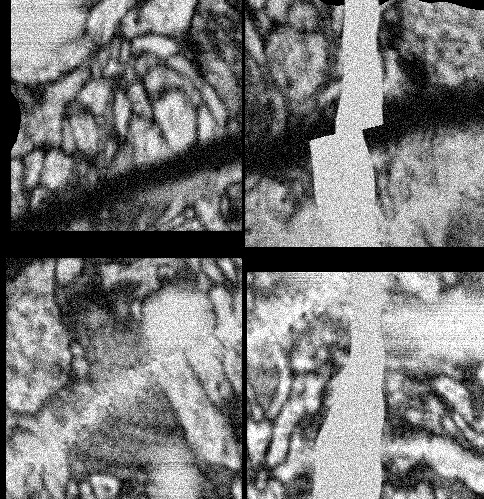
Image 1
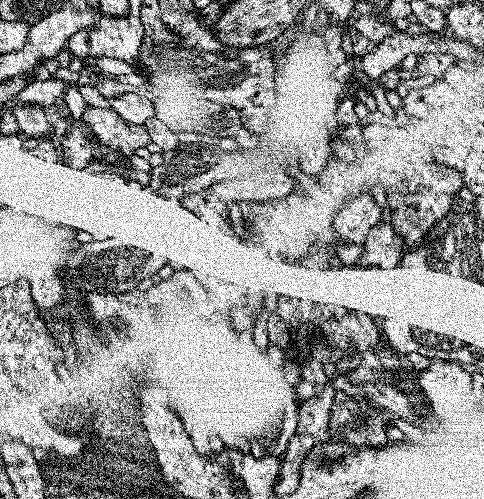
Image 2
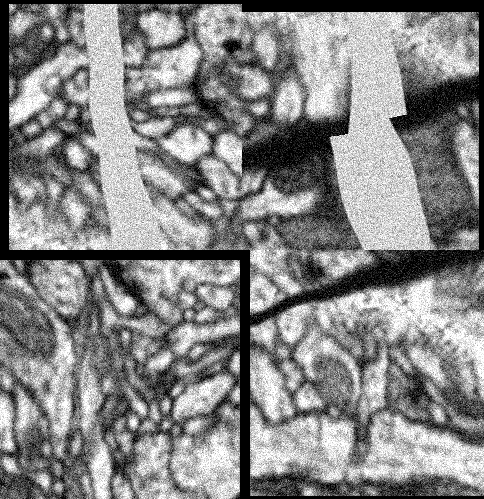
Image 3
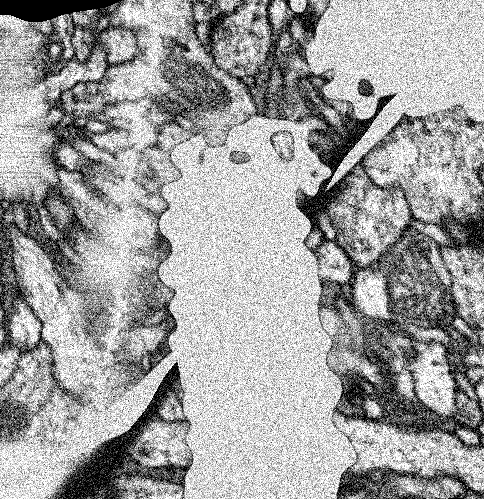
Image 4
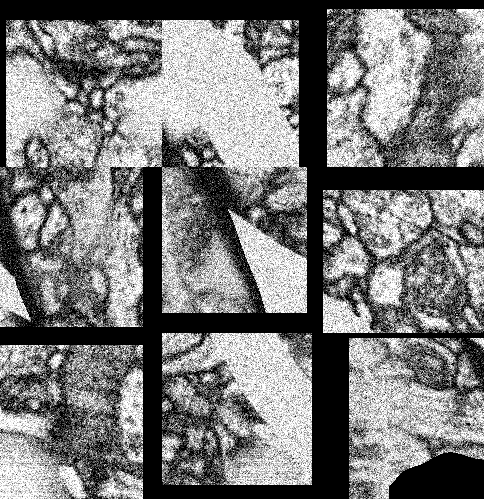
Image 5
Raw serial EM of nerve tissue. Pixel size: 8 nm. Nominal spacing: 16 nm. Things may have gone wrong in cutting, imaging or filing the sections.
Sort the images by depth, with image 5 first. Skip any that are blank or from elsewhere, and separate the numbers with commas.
5, 4, 3, 2, 1

